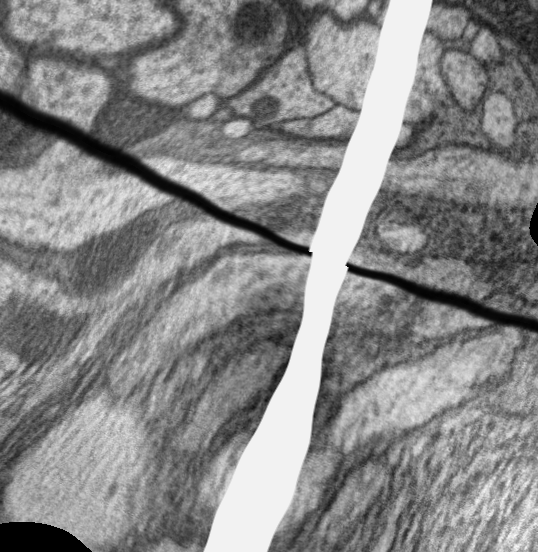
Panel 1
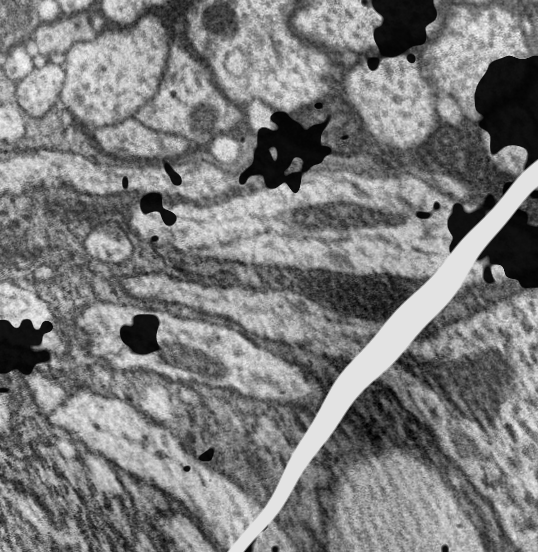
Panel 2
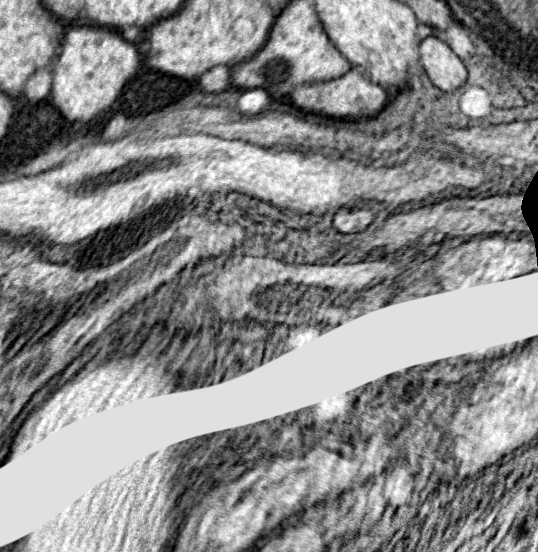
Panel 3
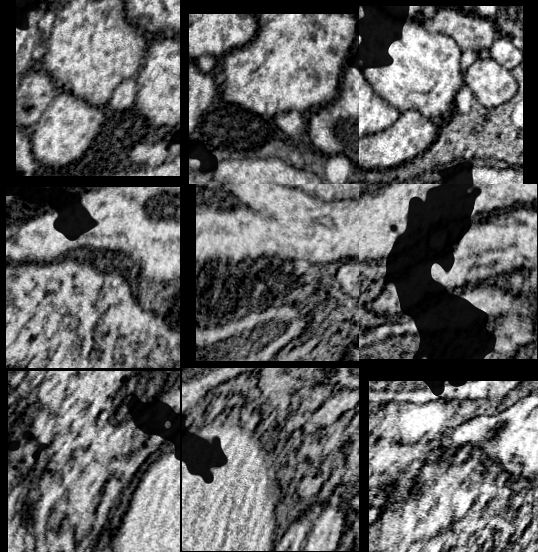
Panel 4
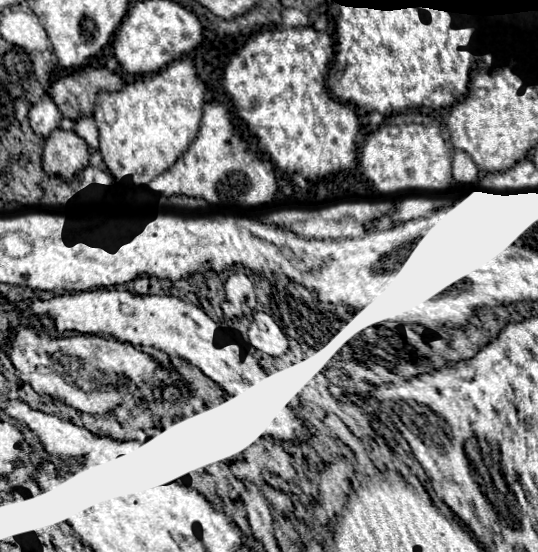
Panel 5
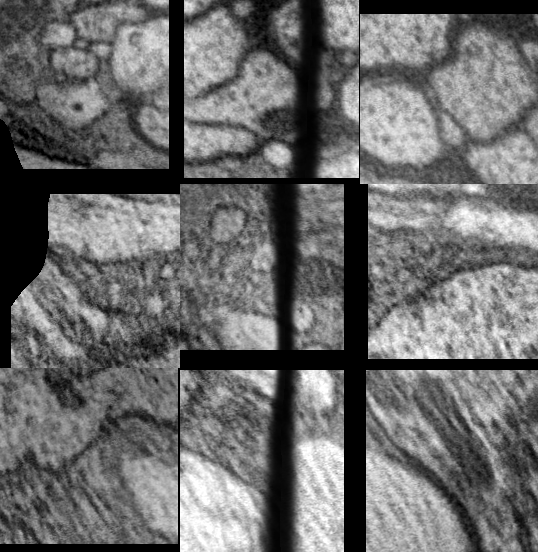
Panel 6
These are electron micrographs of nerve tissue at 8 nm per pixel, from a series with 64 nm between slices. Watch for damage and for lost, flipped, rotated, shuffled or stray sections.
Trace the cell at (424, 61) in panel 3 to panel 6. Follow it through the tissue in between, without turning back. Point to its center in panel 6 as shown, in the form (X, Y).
(82, 64)

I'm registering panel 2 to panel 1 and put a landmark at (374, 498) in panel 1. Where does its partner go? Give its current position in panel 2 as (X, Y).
(155, 525)

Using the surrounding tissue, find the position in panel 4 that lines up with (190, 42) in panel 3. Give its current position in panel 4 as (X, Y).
(266, 76)

